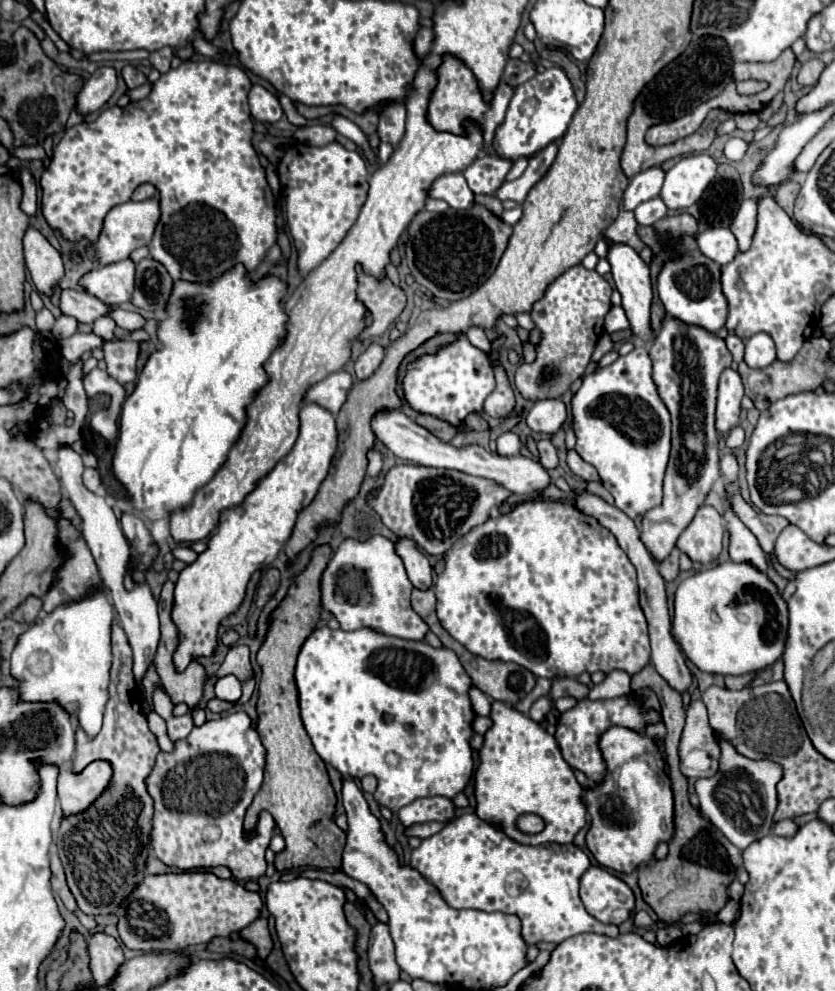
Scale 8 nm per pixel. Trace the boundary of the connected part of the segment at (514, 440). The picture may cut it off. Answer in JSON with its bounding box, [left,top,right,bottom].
[497,432,523,456]

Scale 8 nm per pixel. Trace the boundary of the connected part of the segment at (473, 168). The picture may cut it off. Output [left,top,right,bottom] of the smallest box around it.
[461,156,513,194]

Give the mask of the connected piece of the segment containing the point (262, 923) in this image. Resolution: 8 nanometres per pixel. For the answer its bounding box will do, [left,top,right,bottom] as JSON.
[239,918,273,960]

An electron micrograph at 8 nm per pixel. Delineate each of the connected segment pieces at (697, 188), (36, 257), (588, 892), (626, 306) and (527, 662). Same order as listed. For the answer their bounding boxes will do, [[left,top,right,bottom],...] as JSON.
[[661,154,717,210],[23,226,63,296],[581,866,635,924],[609,244,653,342],[435,500,649,678]]

